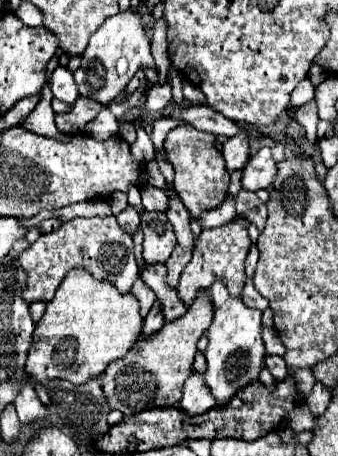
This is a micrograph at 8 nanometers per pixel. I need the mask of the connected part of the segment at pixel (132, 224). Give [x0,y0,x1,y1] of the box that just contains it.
[118,205,140,235]

